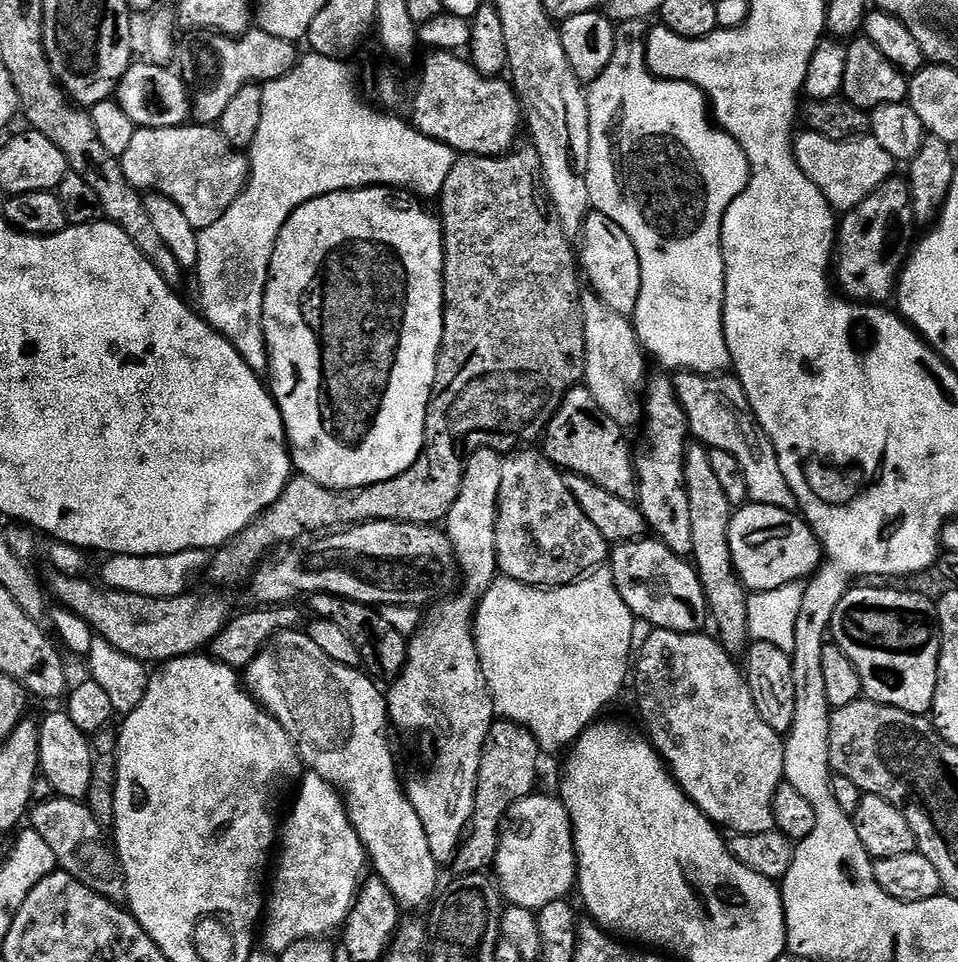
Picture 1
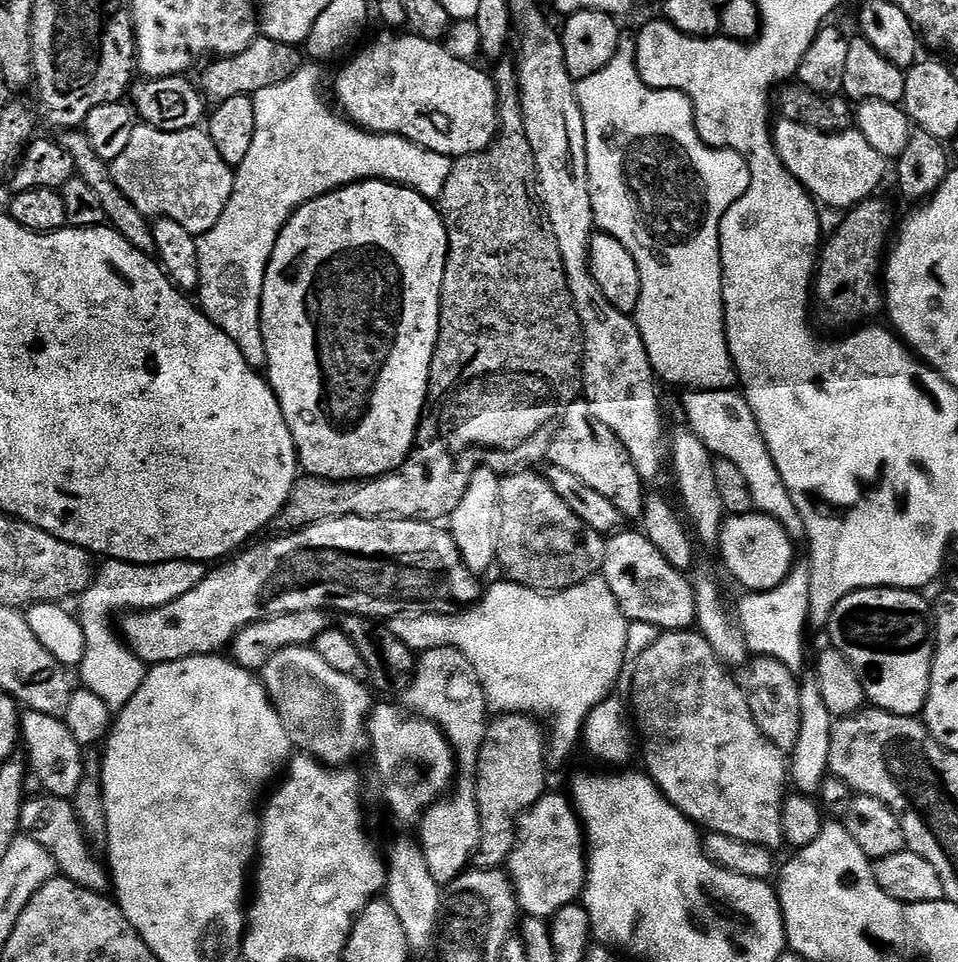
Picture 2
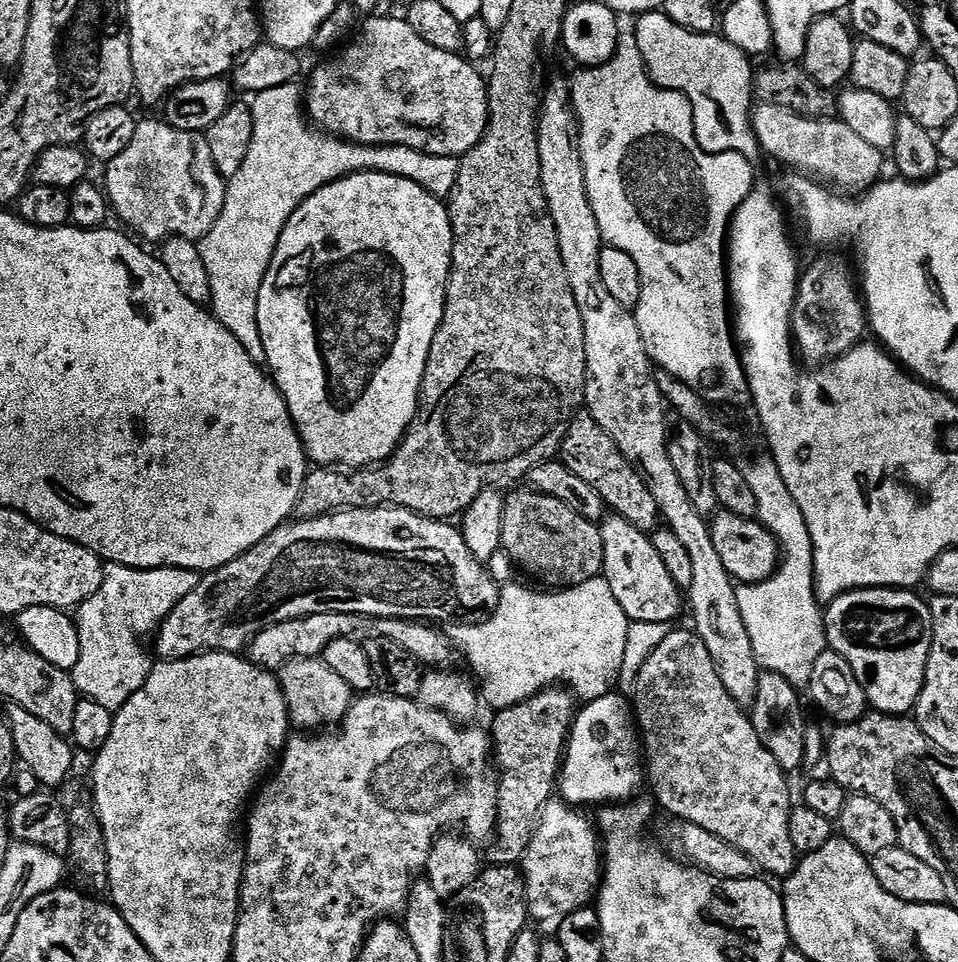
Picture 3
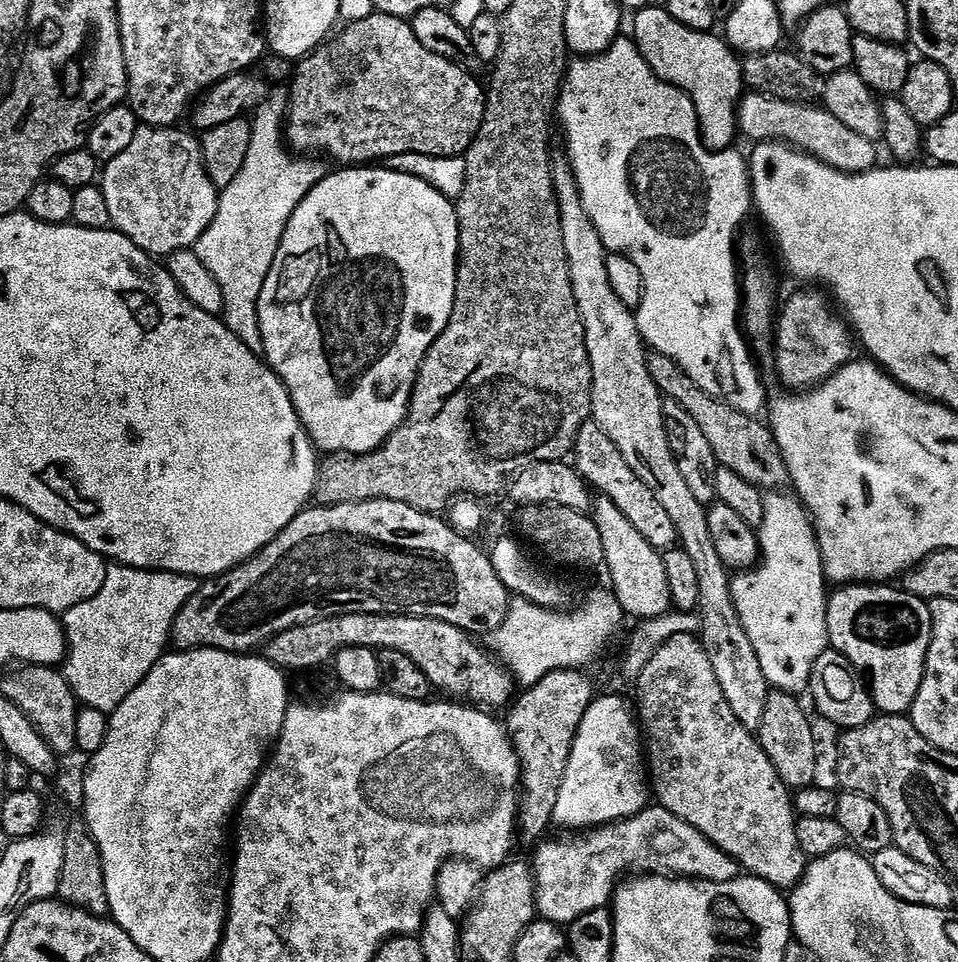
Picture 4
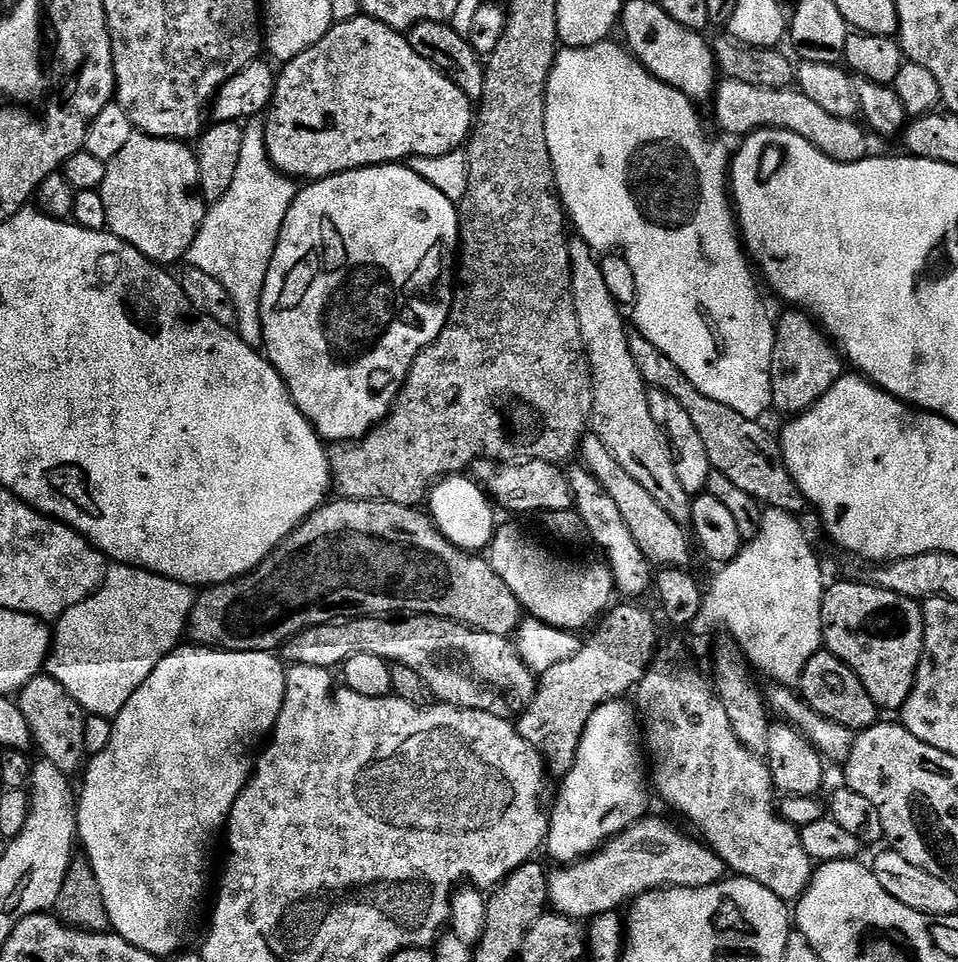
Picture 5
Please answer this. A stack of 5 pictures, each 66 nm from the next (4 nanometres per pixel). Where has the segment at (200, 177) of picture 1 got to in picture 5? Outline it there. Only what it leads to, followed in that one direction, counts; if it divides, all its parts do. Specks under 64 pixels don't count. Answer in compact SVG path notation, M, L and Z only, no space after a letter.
M133 131L130 142L122 146L115 158L107 161L106 178L98 191L106 202L107 231L122 242L134 246L155 264L169 266L183 257L194 242L206 215L206 204L198 195L200 179L196 153L182 140L156 140L144 132Z

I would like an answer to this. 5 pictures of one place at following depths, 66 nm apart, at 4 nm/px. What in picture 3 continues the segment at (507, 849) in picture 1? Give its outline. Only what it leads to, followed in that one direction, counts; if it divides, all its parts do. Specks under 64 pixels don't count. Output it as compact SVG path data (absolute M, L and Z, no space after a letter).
M553 798L540 812L536 829L530 838L530 846L522 861L524 893L528 896L528 915L535 920L559 922L574 910L589 907L597 895L602 879L602 840L598 828L584 816L579 816L573 805L565 804L563 799Z

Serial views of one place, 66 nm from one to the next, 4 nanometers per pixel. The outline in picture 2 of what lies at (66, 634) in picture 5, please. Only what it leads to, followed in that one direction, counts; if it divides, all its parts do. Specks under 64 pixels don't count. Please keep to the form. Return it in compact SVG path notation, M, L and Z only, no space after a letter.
M105 559L101 564L104 565L101 568L99 565L92 585L86 591L81 592L78 597L78 603L80 603L78 619L82 632L86 634L86 654L78 665L78 680L83 687L98 694L98 698L102 698L102 702L106 702L106 706L119 710L126 706L126 702L130 702L130 698L134 698L134 694L138 694L138 686L142 686L144 681L146 665L128 649L121 633L114 627L114 620L112 624L112 615L115 612L120 612L119 614L147 612L150 608L166 606L170 602L182 598L182 594L190 594L190 590L194 590L194 586L198 586L198 582L202 582L208 575L210 568L207 563L198 560L171 560L161 564L131 564L121 560Z

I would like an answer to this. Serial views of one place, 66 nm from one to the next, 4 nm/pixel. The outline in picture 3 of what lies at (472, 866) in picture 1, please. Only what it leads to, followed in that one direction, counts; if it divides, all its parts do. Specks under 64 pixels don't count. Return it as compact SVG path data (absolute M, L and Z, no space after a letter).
M553 686L493 715L496 717L490 727L490 739L500 773L500 819L493 848L486 852L489 865L516 866L523 861L540 812L557 791L568 734L577 711L578 704L571 691L564 686Z

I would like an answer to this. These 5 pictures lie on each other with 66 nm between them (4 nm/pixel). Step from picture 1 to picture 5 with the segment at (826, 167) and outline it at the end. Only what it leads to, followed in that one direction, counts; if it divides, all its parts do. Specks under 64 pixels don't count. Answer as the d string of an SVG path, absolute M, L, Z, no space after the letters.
M724 78L719 81L714 93L715 100L717 126L736 136L735 138L743 138L749 132L756 132L760 128L781 128L794 134L802 134L802 138L822 150L822 154L843 164L858 162L869 155L869 133L856 120L843 120L834 118L834 114L826 114L822 106L810 102L810 98L806 98L806 94L802 94L795 87L770 90Z

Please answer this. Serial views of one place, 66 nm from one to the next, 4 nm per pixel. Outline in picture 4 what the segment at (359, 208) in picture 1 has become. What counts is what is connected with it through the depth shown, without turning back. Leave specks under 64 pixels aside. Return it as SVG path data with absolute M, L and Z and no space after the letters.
M344 166L340 172L329 171L325 175L322 182L318 182L314 186L314 190L310 190L310 194L306 194L306 198L302 198L302 202L294 210L294 214L290 218L290 222L286 226L286 230L280 239L278 246L278 254L274 254L274 266L270 266L270 274L266 274L266 282L262 286L262 294L258 298L258 322L262 330L262 349L263 359L269 368L275 372L276 376L286 386L290 402L294 406L294 410L298 414L298 418L302 422L302 426L306 430L306 434L313 442L313 445L321 453L335 454L337 452L345 452L351 456L361 456L367 452L372 452L375 448L381 448L390 438L390 434L394 434L397 426L408 416L408 403L412 400L412 387L416 385L416 375L420 369L420 364L424 361L424 356L430 350L430 346L440 337L442 330L446 330L450 314L454 310L454 294L456 293L456 261L460 258L460 227L458 226L458 214L456 213L456 205L451 200L447 200L442 194L438 194L438 190L434 190L434 186L430 186L426 182L422 182L422 178L414 178L410 174L402 174L395 172L393 168L387 166Z

